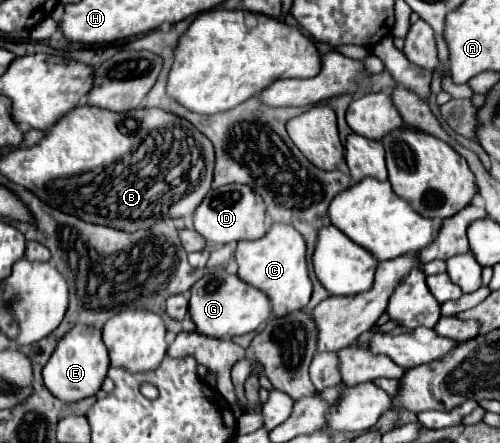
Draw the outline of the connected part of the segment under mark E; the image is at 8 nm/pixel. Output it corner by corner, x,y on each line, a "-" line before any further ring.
75,326
73,330
69,330
69,334
65,334
65,338
61,338
53,356
49,358
49,362
43,368
45,388
57,400
67,402
67,404
95,396
105,380
107,370
109,370
107,360
109,358
107,358
105,344
101,340
101,330
91,328
91,326

